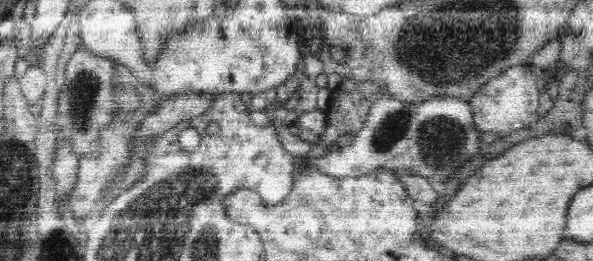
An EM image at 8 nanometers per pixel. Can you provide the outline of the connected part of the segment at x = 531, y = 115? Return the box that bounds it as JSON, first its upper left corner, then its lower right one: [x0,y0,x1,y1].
[468,64,542,136]

